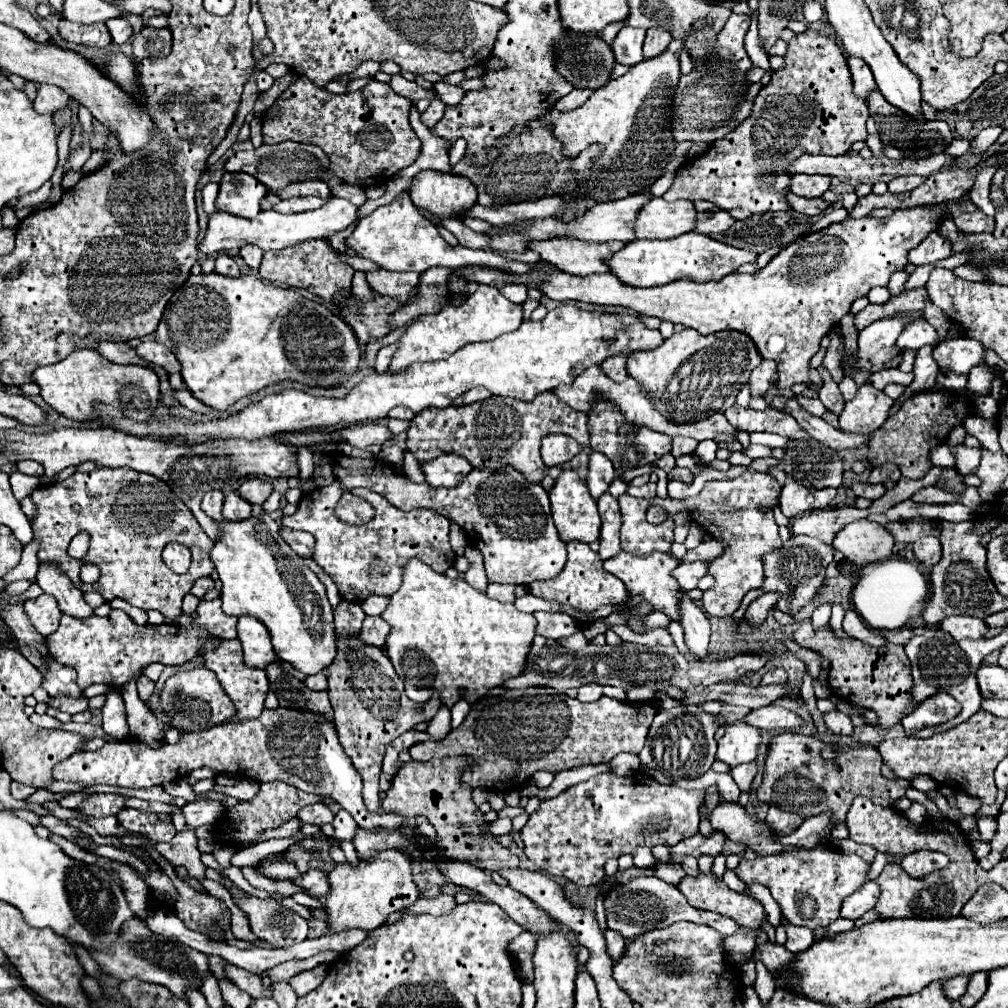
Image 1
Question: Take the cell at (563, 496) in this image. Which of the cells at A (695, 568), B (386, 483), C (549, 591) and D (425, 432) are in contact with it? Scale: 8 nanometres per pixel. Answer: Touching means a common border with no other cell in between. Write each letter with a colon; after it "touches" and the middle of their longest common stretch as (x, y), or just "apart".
A: apart
B: touches (553, 520)
C: touches (578, 540)
D: touches (577, 471)

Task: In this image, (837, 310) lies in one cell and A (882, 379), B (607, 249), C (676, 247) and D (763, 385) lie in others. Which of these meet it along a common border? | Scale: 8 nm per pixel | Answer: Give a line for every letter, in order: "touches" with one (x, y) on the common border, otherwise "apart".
A: apart
B: touches (581, 275)
C: touches (668, 282)
D: touches (776, 362)

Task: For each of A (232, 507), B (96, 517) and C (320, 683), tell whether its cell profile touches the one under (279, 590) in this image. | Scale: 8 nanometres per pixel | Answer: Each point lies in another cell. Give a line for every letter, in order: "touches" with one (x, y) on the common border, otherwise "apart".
A: touches (236, 520)
B: touches (210, 559)
C: touches (314, 673)

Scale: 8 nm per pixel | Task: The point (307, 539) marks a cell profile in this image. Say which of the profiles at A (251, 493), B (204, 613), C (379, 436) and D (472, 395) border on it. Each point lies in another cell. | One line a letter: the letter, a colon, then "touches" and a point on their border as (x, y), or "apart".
A: apart
B: apart
C: apart
D: apart

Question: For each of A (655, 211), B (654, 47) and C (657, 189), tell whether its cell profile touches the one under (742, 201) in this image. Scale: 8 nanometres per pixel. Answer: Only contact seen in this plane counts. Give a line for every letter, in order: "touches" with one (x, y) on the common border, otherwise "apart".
A: touches (676, 199)
B: apart
C: touches (670, 185)

